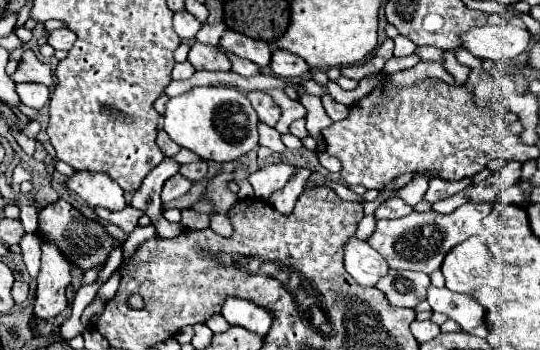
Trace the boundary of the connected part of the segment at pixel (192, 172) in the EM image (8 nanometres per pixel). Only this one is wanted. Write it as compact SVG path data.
M192 162L192 164L182 164L180 166L180 174L182 176L186 176L188 180L192 180L192 182L198 182L200 178L204 178L206 176L206 162Z

